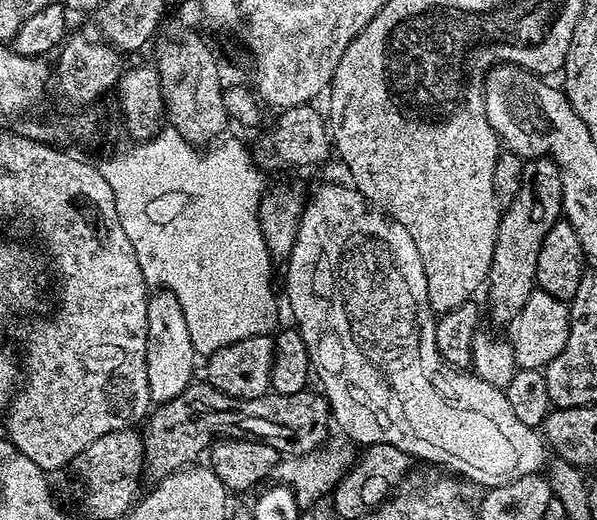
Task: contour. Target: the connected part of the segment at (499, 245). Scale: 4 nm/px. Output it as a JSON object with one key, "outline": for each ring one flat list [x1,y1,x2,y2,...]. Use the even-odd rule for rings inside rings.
{"outline":[[546,156,529,159,522,170,522,186,518,186,518,195,508,208,501,211,494,242,494,258,486,281,486,312,492,315,494,323,511,325,526,305,526,300,536,288,538,250,542,250,542,238,546,238,556,221,561,219,563,207,560,167]]}

